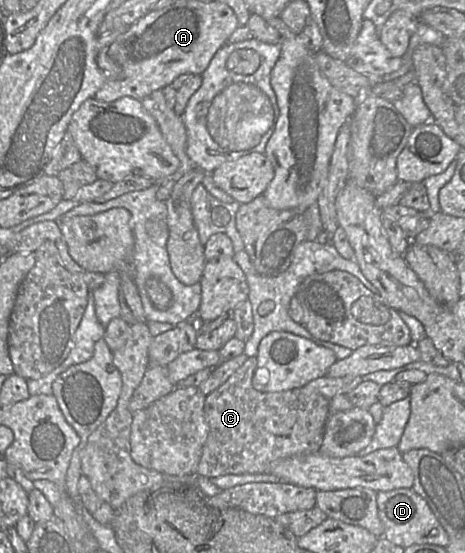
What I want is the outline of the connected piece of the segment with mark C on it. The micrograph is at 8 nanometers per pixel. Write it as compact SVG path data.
M248 357L225 383L206 395L204 416L210 430L202 449L197 475L213 478L229 474L264 474L269 472L270 464L278 459L319 452L330 415L329 400L320 394L305 394L301 388L278 392L257 391L252 385L256 367L257 358Z

